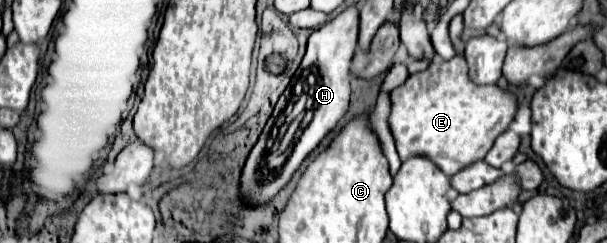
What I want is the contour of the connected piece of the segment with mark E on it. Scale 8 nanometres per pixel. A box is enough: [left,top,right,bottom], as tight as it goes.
[390,56,516,178]

